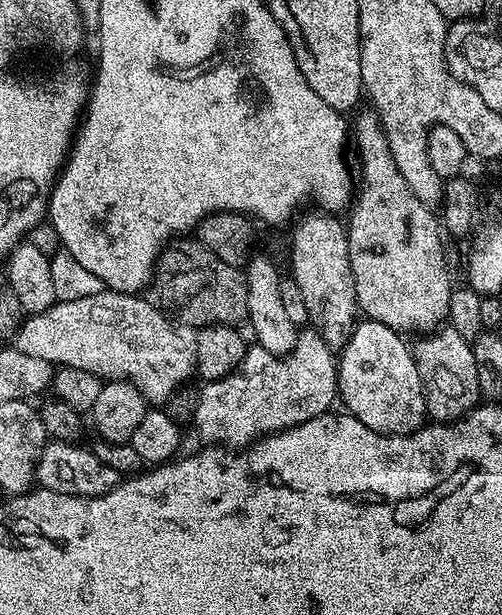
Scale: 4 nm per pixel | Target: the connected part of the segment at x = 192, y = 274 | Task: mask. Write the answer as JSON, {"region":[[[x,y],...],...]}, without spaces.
{"region":[[[178,237],[166,244],[158,254],[158,261],[154,264],[152,288],[156,295],[157,304],[168,312],[175,322],[188,324],[195,329],[224,324],[237,326],[247,318],[247,281],[245,272],[239,267],[228,265],[216,257],[203,243],[194,237]]]}

